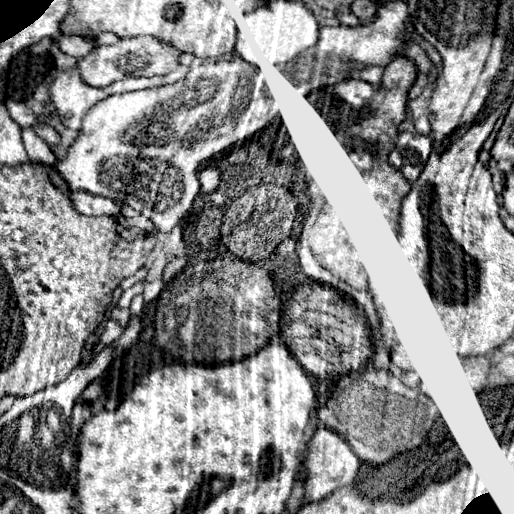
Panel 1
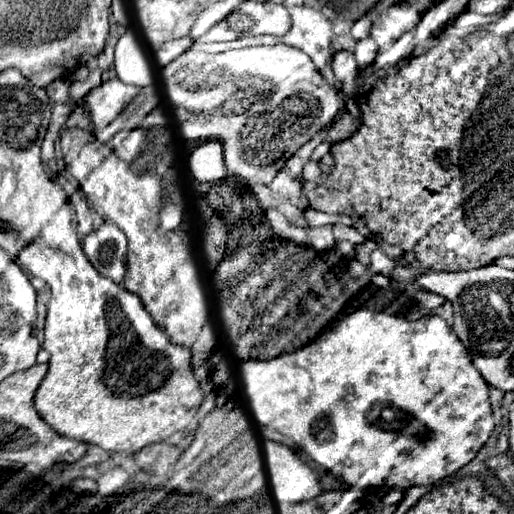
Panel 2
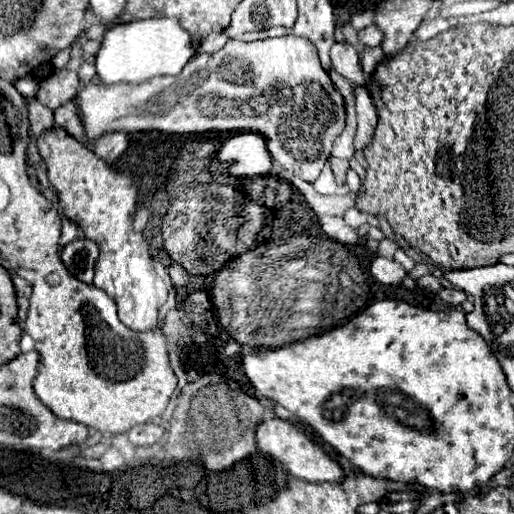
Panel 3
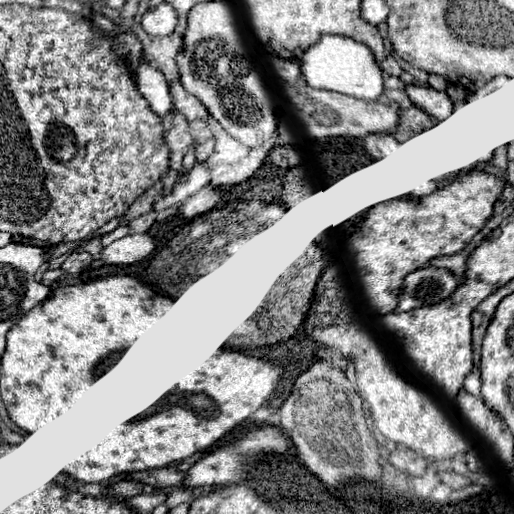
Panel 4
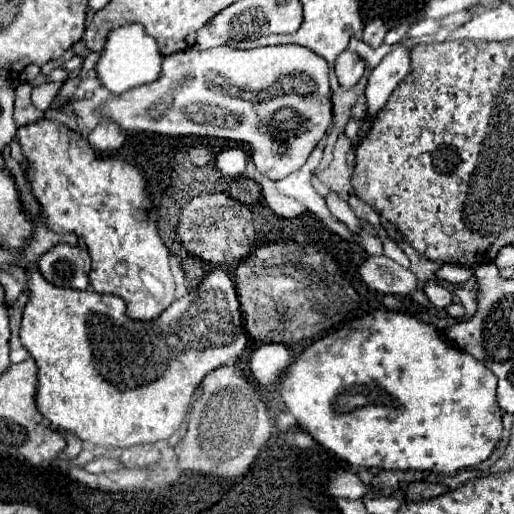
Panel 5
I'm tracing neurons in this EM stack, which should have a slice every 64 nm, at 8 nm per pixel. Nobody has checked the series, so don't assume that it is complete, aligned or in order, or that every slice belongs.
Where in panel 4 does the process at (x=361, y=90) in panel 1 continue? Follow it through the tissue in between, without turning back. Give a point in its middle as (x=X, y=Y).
(x=382, y=149)

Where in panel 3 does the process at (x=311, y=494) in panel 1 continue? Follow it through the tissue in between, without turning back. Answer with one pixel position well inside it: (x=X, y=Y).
(x=284, y=442)

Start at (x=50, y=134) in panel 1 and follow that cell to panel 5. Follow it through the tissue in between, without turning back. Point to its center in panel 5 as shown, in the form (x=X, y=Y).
(x=350, y=68)

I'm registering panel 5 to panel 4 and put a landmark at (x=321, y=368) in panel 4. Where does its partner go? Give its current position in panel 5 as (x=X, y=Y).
(x=226, y=380)

